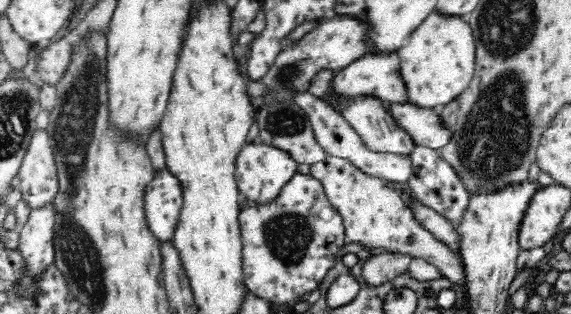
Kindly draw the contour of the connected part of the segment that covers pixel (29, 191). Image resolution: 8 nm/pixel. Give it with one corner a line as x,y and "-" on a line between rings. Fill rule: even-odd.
36,129
33,133
27,153
24,155
18,177
22,198
31,204
31,209
53,202
59,191
59,176
48,130

